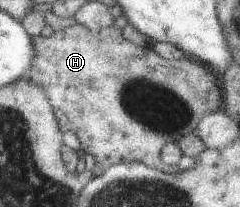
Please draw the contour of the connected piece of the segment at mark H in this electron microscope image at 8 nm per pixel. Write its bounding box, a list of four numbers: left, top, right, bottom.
[28,24,221,177]

